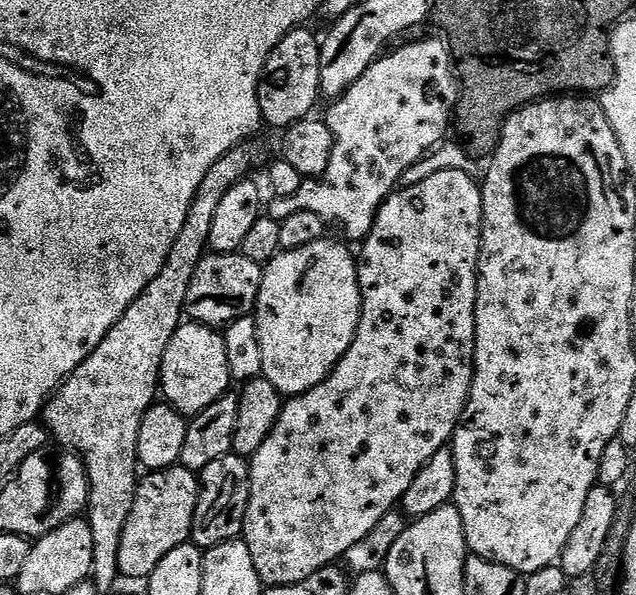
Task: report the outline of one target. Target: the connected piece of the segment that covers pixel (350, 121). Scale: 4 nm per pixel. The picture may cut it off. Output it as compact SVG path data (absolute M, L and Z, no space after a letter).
M430 37L427 41L402 45L395 53L387 52L379 56L368 67L368 71L364 71L364 75L360 75L360 79L356 79L356 83L352 83L352 87L348 87L348 91L344 91L331 104L334 106L324 114L324 120L330 129L334 146L328 159L328 167L318 183L322 185L303 183L296 195L269 202L268 215L273 221L282 221L288 215L303 209L320 215L327 223L335 221L339 231L347 237L347 242L361 243L366 240L378 208L394 192L404 171L443 144L445 137L442 136L449 125L451 128L452 114L458 103L460 81L457 76L454 78L454 61L450 58L449 49L451 46L445 40L442 41Z

